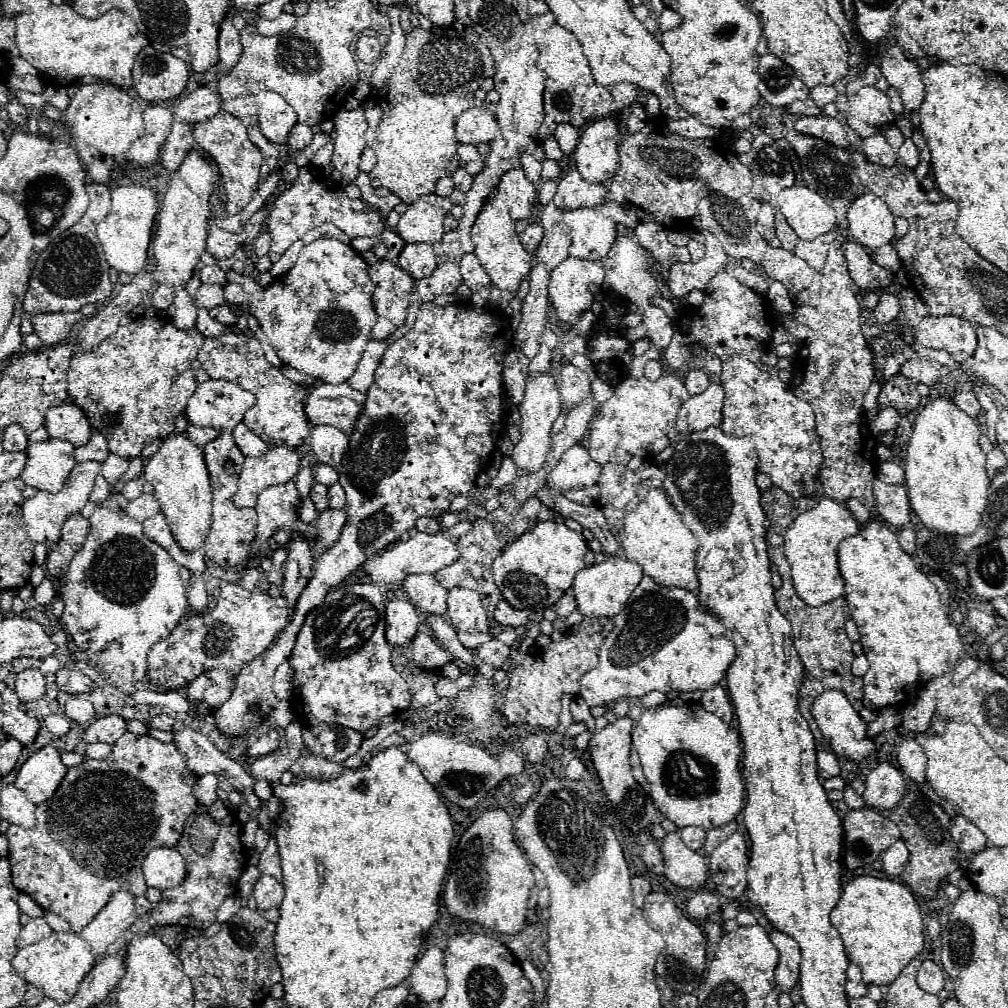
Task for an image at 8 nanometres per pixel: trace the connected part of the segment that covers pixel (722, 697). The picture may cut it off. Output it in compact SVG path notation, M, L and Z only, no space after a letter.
M717 684L705 690L701 696L701 704L705 706L705 710L717 714L723 722L731 722L734 718L734 710L727 694L727 690L721 684Z

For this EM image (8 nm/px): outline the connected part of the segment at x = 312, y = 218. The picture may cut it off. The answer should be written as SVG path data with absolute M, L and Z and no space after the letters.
M299 168L297 180L291 182L271 204L269 222L267 222L267 232L271 234L269 258L275 262L295 240L299 240L307 230L315 228L323 222L335 224L349 238L377 236L381 232L381 220L379 220L377 212L373 212L373 208L365 204L365 200L349 198L345 194L343 184L333 184L333 182L325 182L321 178L315 178L313 168Z

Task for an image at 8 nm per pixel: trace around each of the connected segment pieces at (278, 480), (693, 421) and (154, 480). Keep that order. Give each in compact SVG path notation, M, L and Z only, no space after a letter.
M275 446L261 458L245 458L233 504L239 508L255 508L255 500L261 490L285 484L297 474L299 465L297 450L289 446Z
M711 382L701 394L689 396L689 400L679 410L677 430L679 432L701 432L709 426L719 426L723 422L723 386Z
M175 432L167 436L159 450L143 466L143 478L153 486L153 496L161 504L177 542L191 550L203 544L205 534L209 532L209 510L211 510L211 478L205 466L203 448L197 446L185 432Z

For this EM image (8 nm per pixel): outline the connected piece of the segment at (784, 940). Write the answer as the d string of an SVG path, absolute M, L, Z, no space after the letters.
M773 930L769 938L779 950L779 960L775 966L775 980L781 990L791 990L795 982L799 980L799 962L801 962L799 944L781 930Z

